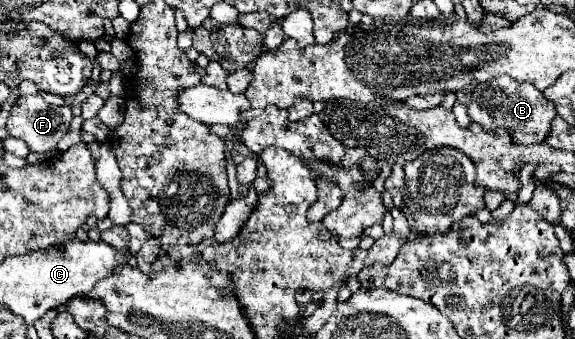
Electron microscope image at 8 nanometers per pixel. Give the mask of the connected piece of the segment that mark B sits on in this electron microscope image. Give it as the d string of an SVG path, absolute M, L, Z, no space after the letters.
M496 77L488 83L478 83L472 95L472 105L468 107L468 115L472 121L482 125L484 129L508 129L512 141L516 145L540 143L550 133L550 123L558 115L552 101L548 101L542 91L534 85L524 85L512 77Z

